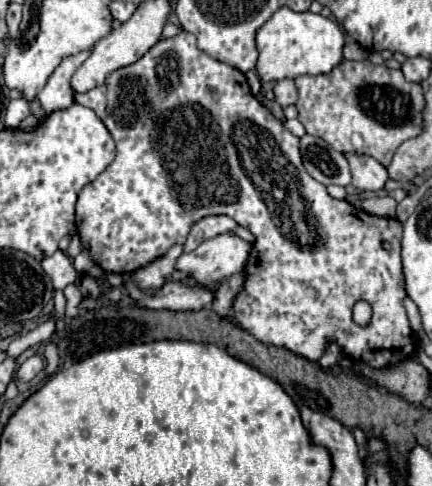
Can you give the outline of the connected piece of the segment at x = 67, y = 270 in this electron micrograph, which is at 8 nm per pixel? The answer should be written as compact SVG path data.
M55 252L53 256L45 258L41 266L51 276L55 290L63 290L67 284L75 282L79 276L79 272L71 264L71 258L65 252Z

